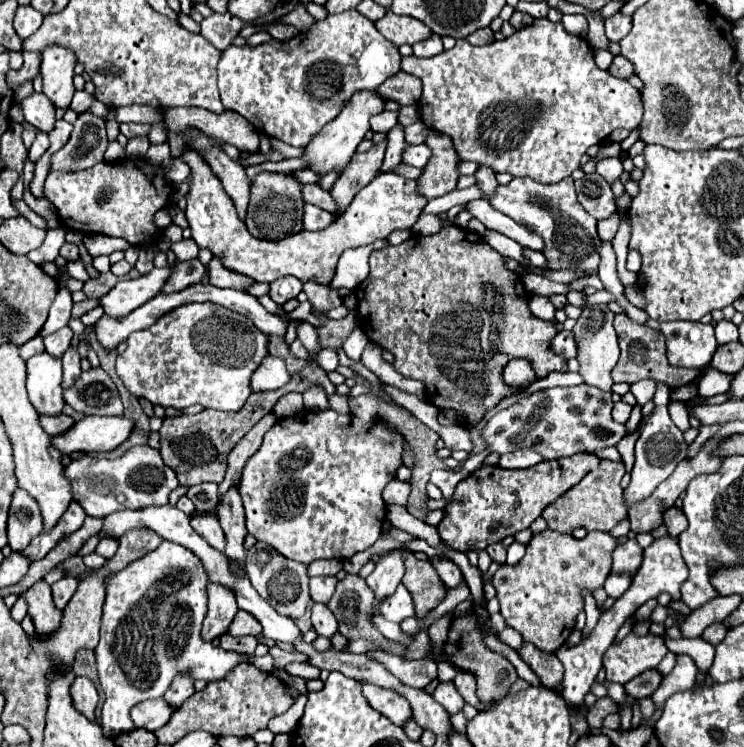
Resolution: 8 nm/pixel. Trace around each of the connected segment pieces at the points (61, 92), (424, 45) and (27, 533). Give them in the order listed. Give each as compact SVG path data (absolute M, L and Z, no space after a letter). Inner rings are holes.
M50 47L42 53L40 73L44 77L44 93L54 101L54 107L68 109L74 95L74 65L76 57L72 51L62 47Z
M432 33L428 39L422 39L422 41L414 43L412 47L414 47L416 57L432 57L432 55L438 55L440 51L444 51L442 37L436 35L436 33Z
M16 489L8 511L10 547L14 551L22 551L40 531L42 531L42 523L40 523L40 509L36 507L36 501L26 491Z

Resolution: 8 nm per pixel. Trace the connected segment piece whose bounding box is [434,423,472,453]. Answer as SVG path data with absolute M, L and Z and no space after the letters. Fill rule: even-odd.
M436 423L434 431L440 435L448 449L462 449L466 453L472 449L472 441L464 427L442 427L440 423Z

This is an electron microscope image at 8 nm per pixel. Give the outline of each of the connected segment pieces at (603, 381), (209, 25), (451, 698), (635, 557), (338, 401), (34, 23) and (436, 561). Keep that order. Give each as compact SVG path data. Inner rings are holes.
M600 305L600 307L590 307L588 311L582 311L580 319L576 321L572 333L578 345L578 363L580 363L580 377L584 379L584 383L594 385L602 391L610 391L614 381L612 381L612 369L618 363L620 357L620 347L618 347L618 339L616 339L616 331L612 327L614 321L614 313L608 309L608 305Z
M232 13L224 15L210 15L202 21L202 37L206 37L218 51L224 51L232 45L232 41L238 37L238 31L244 27L244 21L234 17Z
M446 681L446 683L438 683L436 691L432 693L432 697L452 715L452 713L458 713L462 707L464 707L464 699L462 695L458 693L458 689L454 687L452 681Z
M628 539L622 545L618 545L614 549L614 565L612 565L612 573L628 573L634 575L640 569L642 563L642 547L638 545L636 539Z
M332 393L332 395L328 395L328 403L330 403L330 409L334 409L338 413L348 413L348 397Z
M18 7L16 17L14 17L14 29L16 33L26 39L30 37L34 31L38 31L38 27L42 25L42 13L32 9L32 7Z
M430 557L430 563L432 563L432 567L434 567L436 573L438 573L438 577L442 579L442 583L444 583L448 589L460 585L462 573L460 573L460 569L456 567L456 563L452 563L450 559L444 559L444 557Z

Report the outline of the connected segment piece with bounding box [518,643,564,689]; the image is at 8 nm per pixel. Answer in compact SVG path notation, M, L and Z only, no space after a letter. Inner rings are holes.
M522 643L520 647L520 657L528 663L528 667L540 677L542 685L548 689L554 689L558 681L562 681L562 673L564 667L560 663L560 659L552 653L544 653L538 647L534 647L532 643Z

